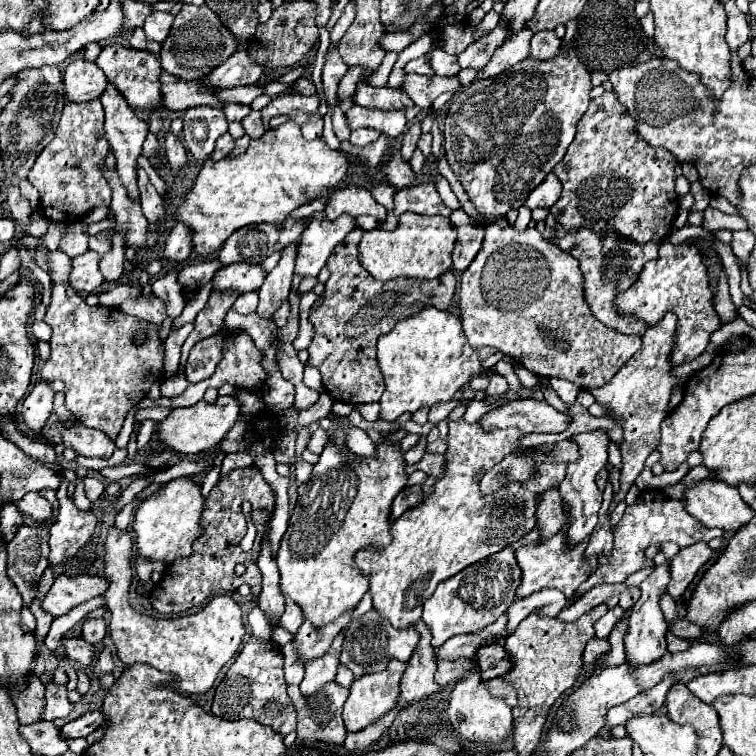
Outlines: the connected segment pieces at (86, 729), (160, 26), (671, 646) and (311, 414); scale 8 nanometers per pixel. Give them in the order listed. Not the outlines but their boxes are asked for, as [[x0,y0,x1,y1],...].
[[61,711,105,739],[143,11,173,43],[667,631,689,653],[297,391,333,425]]

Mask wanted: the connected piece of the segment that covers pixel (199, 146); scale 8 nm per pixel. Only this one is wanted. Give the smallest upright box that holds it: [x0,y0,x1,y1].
[181,105,227,161]

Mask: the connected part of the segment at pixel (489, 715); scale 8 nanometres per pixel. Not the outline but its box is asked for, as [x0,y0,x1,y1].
[447,671,513,751]

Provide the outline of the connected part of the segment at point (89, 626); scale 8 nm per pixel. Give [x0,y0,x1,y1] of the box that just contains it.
[81,619,107,643]

